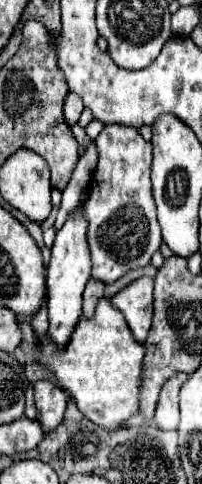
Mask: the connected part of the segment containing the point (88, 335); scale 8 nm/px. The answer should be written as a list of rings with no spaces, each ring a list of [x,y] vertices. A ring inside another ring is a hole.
[[[100,299],[92,319],[80,319],[70,343],[64,349],[54,347],[48,337],[36,343],[42,365],[46,365],[62,383],[80,409],[80,413],[104,431],[118,431],[140,409],[142,361],[146,347],[138,343],[128,329],[126,319],[106,299]]]

